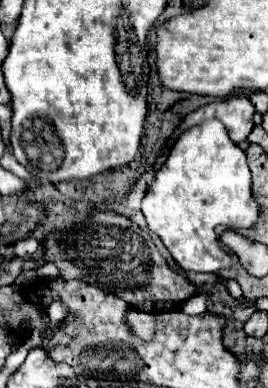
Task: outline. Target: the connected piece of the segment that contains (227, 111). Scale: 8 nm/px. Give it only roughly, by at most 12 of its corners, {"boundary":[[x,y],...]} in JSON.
{"boundary":[[232,96],[186,116],[172,142],[208,118],[226,126],[232,142],[252,132],[252,102]]}

